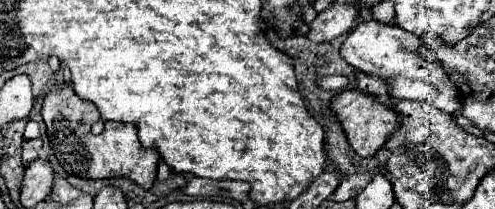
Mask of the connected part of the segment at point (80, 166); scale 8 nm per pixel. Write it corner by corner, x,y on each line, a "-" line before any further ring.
63,84
55,88
43,102
43,122
47,126
47,136
51,148
67,174
103,180
103,178
129,178
141,188
149,190
157,178
159,154
155,150
145,150
137,138
137,128
123,122
107,122
105,130
95,136
91,126
99,120
97,108
73,94
73,84

